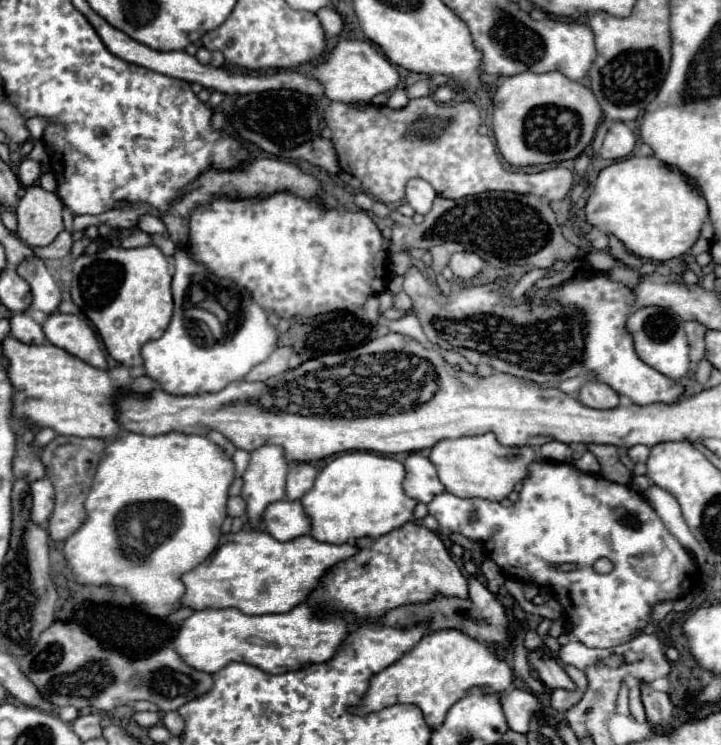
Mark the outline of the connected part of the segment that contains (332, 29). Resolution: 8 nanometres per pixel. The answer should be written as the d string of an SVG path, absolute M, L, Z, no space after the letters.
M332 6L320 8L316 12L316 16L320 18L320 22L322 22L322 26L324 26L324 30L326 30L328 36L338 36L340 34L340 30L342 30L342 18L340 18L340 14Z

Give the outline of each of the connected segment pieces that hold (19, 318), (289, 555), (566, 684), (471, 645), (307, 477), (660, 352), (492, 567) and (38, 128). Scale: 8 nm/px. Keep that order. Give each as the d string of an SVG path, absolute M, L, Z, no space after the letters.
M16 312L12 316L12 330L10 334L26 344L44 344L46 336L42 332L42 326L38 322L34 322L28 312Z
M242 528L236 534L222 534L216 552L198 564L194 570L180 576L186 586L186 592L180 600L180 606L202 610L202 608L238 608L244 614L282 614L290 612L290 608L302 604L306 600L306 592L318 584L318 576L330 568L330 564L338 564L338 560L346 560L346 556L354 556L352 544L326 544L318 542L312 536L298 536L290 542L278 542L264 530Z
M536 648L536 650L530 650L528 652L528 662L534 666L534 670L538 672L540 680L556 690L556 688L566 688L566 690L574 690L574 682L570 680L570 676L564 672L564 668L542 648Z
M438 630L426 634L418 646L414 646L398 664L384 668L370 682L370 692L362 700L362 708L354 712L376 712L390 704L418 704L424 714L424 720L430 728L438 728L446 718L448 710L468 694L470 688L488 688L488 694L502 694L512 686L514 672L510 666L496 656L486 644L468 636L462 630Z
M306 462L292 464L288 472L288 480L286 480L286 498L300 500L312 488L316 474L318 472L312 464L306 464Z
M658 306L638 308L626 320L626 330L634 338L636 354L648 366L656 368L658 372L662 372L664 376L668 376L672 380L680 380L688 372L688 366L690 366L688 342L686 342L686 334L684 334L684 320L678 314L674 314L666 308L658 308Z
M488 558L488 560L482 562L482 572L484 572L486 580L488 580L488 590L492 594L498 594L500 588L504 586L504 574L502 574L502 570Z
M28 118L26 120L26 128L28 128L28 132L30 132L30 136L32 138L36 138L36 140L40 140L42 138L42 132L44 132L44 128L46 128L46 120L42 120L42 118Z

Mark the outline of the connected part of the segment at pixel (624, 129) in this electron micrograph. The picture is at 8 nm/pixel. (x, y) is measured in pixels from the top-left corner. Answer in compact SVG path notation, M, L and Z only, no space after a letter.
M614 122L606 132L600 156L604 160L622 160L632 154L634 144L636 144L634 132L624 122Z

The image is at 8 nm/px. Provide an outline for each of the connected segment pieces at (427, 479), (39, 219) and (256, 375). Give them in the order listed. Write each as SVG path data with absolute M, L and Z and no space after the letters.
M414 452L404 460L404 466L406 466L406 478L402 486L404 492L416 502L428 504L438 492L444 492L444 486L436 476L436 468L426 456Z
M34 184L26 188L24 198L16 206L16 234L28 246L48 246L62 230L62 200L54 192L46 192Z
M280 346L280 348L276 348L272 352L272 356L266 362L256 364L248 372L248 376L244 380L268 380L272 376L278 376L278 374L286 372L288 370L288 360L290 360L292 352L294 352L292 346Z

